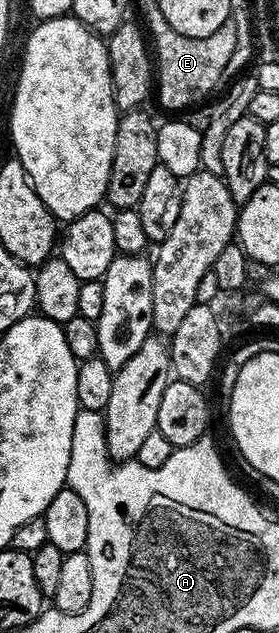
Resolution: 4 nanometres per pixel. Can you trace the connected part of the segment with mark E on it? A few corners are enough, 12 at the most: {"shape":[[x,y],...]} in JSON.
{"shape":[[156,22],[154,90],[168,110],[200,102],[228,74],[236,31],[188,38]]}

